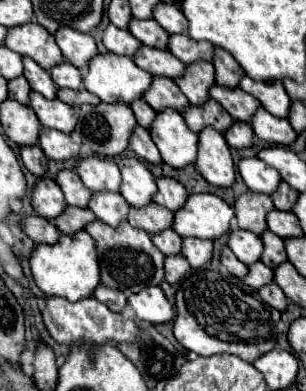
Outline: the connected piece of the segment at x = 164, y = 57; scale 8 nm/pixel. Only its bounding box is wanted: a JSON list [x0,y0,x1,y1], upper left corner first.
[135,46,185,80]

